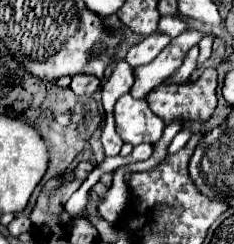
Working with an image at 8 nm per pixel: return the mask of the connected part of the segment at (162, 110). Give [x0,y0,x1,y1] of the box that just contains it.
[149,67,217,125]

